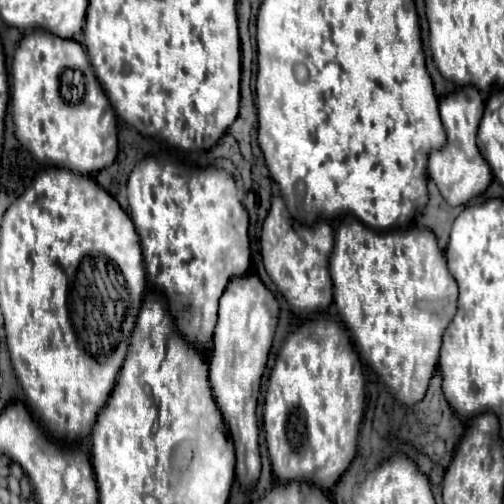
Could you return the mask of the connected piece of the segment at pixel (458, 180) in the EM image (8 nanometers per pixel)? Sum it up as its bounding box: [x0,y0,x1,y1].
[428,86,492,206]

